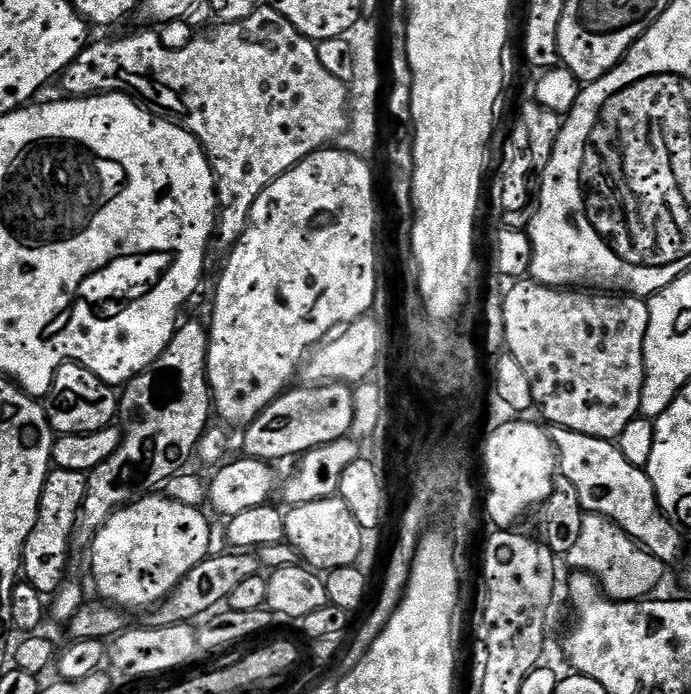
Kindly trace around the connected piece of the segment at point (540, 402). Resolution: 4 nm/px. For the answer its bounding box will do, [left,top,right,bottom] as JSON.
[504,278,650,441]

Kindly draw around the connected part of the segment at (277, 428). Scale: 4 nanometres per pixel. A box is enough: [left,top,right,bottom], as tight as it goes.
[243,385,356,462]

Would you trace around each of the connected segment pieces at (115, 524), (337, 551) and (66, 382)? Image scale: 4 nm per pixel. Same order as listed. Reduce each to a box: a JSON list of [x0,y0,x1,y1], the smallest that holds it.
[[92,494,213,610],[284,495,366,574],[44,362,118,436]]

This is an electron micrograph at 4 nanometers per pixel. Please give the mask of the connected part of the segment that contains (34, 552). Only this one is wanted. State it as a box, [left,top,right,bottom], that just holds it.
[22,467,88,594]

